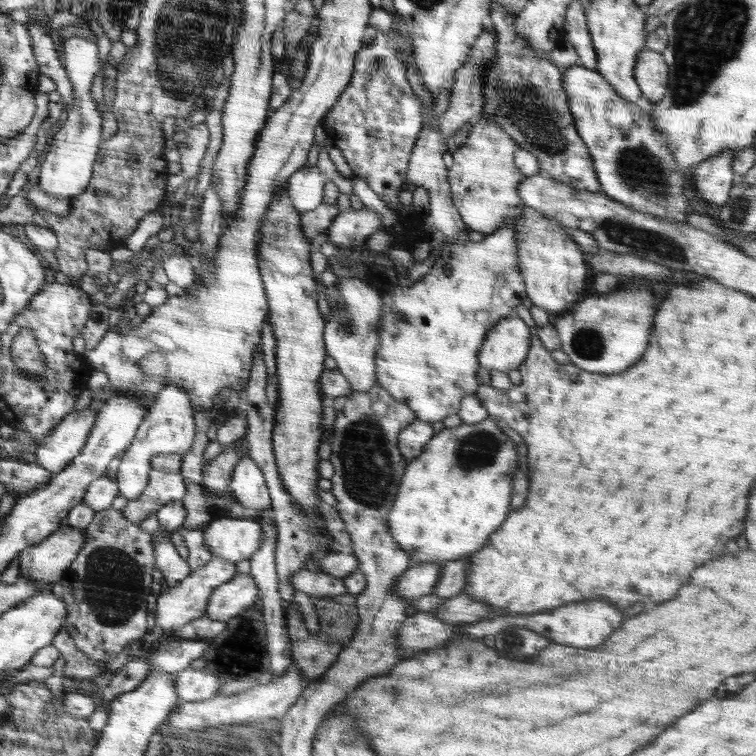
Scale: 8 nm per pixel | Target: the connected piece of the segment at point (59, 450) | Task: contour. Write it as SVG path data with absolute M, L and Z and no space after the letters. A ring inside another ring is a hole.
M90 407L72 411L62 418L42 446L34 452L35 462L54 474L64 470L76 458L96 422L97 411Z

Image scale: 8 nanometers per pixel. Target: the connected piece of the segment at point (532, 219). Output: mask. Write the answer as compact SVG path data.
M526 209L518 220L516 237L520 275L524 279L527 297L534 306L548 313L563 314L586 295L584 286L588 265L578 245L566 234L566 227L544 214Z

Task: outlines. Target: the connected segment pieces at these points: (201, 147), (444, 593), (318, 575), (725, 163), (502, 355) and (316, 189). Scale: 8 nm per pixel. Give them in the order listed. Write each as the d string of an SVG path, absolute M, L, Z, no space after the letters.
M205 123L193 126L187 133L188 136L179 142L179 146L174 147L180 154L182 172L168 178L166 186L168 194L174 194L184 182L198 176L200 162L206 155L209 146L210 136Z
M469 557L443 563L440 580L432 596L440 596L447 600L459 596L466 587L466 564Z
M306 567L296 571L296 574L292 574L292 582L290 583L295 590L305 592L311 597L333 596L338 598L349 595L341 578L324 572L315 572Z
M724 150L717 156L704 159L691 172L694 174L694 188L702 199L713 208L720 208L728 200L729 191L736 180L732 168L735 152Z
M513 313L500 319L486 333L478 351L480 369L516 370L530 350L530 336L534 330Z
M304 164L288 180L286 190L288 200L294 209L300 211L311 211L323 202L323 189L325 181L320 177L317 164Z

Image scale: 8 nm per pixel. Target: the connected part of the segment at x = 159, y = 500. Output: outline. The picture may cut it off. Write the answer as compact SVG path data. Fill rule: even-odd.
M151 468L148 486L144 492L136 500L128 500L126 507L120 511L126 519L141 523L150 514L158 512L164 503L172 499L181 499L184 494L186 494L186 485L181 472L164 472Z

